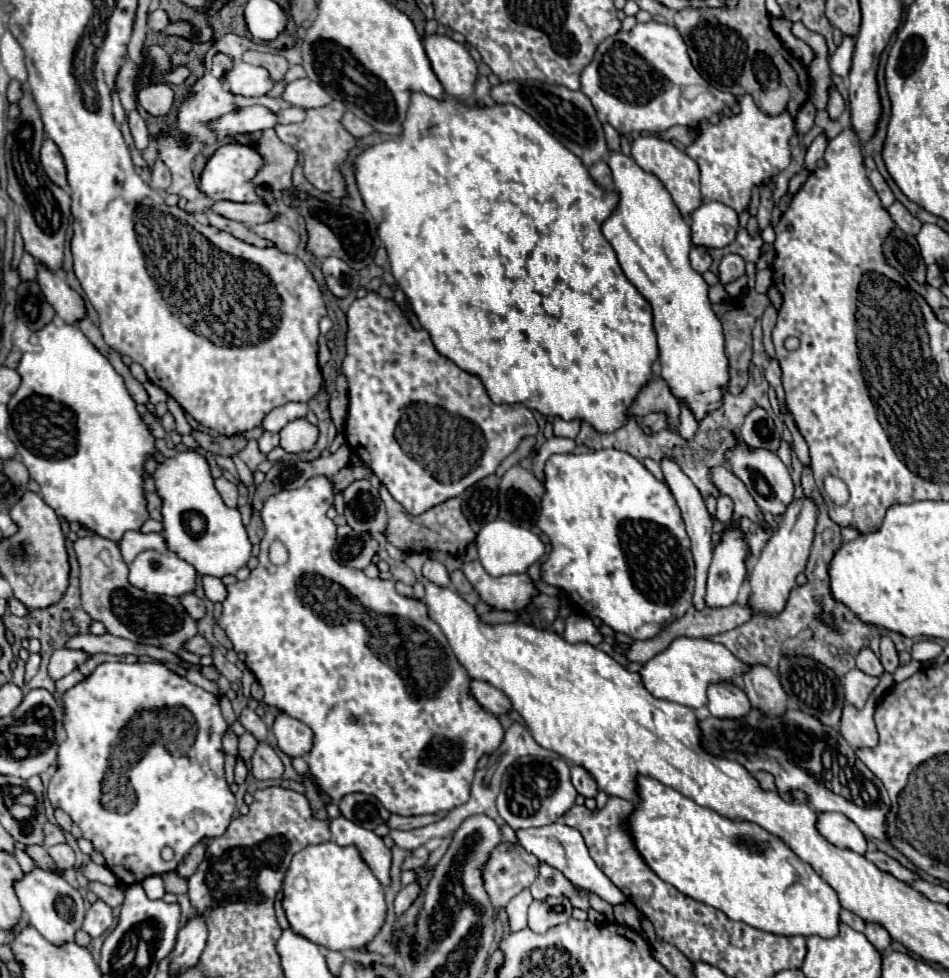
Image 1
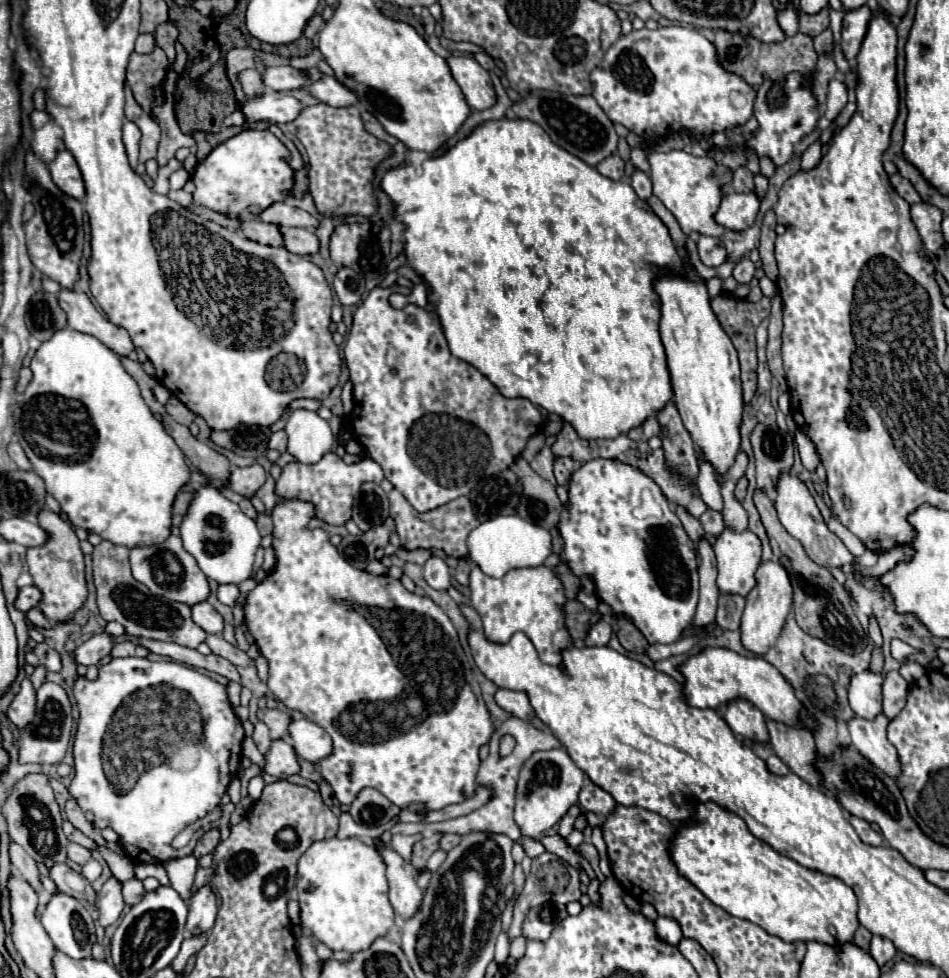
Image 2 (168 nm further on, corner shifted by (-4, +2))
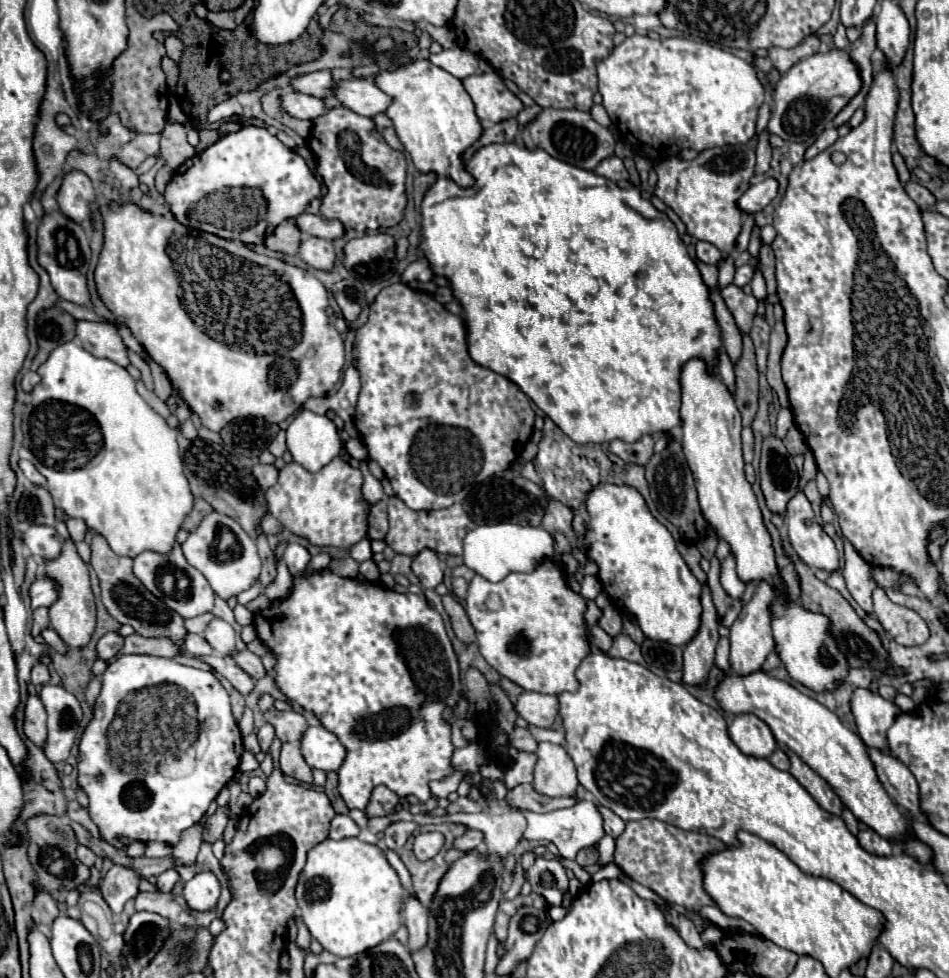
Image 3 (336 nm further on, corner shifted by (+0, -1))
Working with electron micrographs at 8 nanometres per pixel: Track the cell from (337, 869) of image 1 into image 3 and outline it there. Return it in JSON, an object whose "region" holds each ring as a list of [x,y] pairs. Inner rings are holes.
{"region":[[[357,837],[333,841],[325,839],[307,853],[307,863],[297,883],[297,903],[301,919],[311,935],[337,957],[363,953],[401,927],[403,885],[389,865],[385,851]]]}

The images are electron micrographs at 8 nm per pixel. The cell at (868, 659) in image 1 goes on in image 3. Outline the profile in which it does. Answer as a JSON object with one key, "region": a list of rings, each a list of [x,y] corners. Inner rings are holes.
{"region":[[[842,537],[844,547],[845,565],[843,567],[843,577],[847,583],[847,589],[851,597],[867,611],[873,611],[873,599],[871,591],[877,587],[877,581],[873,579],[873,567],[861,559],[861,555],[851,547],[851,543]]]}

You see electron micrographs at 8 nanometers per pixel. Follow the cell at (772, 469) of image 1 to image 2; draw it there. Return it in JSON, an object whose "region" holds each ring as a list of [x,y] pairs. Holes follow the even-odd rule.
{"region":[[[781,472],[779,478],[777,478],[777,486],[775,486],[775,488],[777,488],[777,494],[773,494],[771,498],[773,498],[773,506],[775,506],[775,510],[777,510],[779,522],[785,526],[785,530],[787,530],[793,538],[797,538],[797,540],[803,544],[807,556],[809,556],[815,564],[833,568],[833,566],[843,566],[843,564],[847,564],[847,562],[853,560],[853,556],[851,556],[851,552],[845,548],[845,544],[843,544],[833,532],[829,532],[827,524],[823,522],[823,516],[821,516],[819,508],[815,506],[813,496],[809,494],[807,486],[805,486],[797,476],[793,476],[793,474],[789,474],[789,472]]]}

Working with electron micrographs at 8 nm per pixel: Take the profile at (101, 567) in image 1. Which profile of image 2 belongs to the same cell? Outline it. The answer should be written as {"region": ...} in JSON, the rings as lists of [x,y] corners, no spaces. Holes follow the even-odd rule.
{"region":[[[103,540],[99,546],[95,546],[91,558],[93,558],[93,582],[97,590],[97,606],[103,620],[119,622],[121,626],[125,626],[127,634],[163,642],[175,642],[187,648],[197,648],[205,640],[207,632],[191,620],[191,608],[187,604],[155,596],[149,592],[145,584],[139,584],[131,576],[129,548],[115,546]]]}

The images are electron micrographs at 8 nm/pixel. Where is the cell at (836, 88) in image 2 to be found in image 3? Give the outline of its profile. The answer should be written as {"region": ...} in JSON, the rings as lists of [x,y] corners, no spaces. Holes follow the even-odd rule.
{"region":[[[829,127],[809,149],[807,149],[807,153],[805,153],[805,159],[813,159],[815,155],[819,155],[821,151],[825,151],[827,147],[831,147],[835,141],[839,139],[839,135],[837,135],[837,129],[835,127]]]}

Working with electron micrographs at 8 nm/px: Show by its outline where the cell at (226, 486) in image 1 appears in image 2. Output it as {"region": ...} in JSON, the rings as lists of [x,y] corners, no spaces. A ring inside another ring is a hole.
{"region":[[[253,464],[249,468],[231,466],[227,488],[249,498],[263,486],[263,482],[265,482],[265,470],[259,464]]]}

